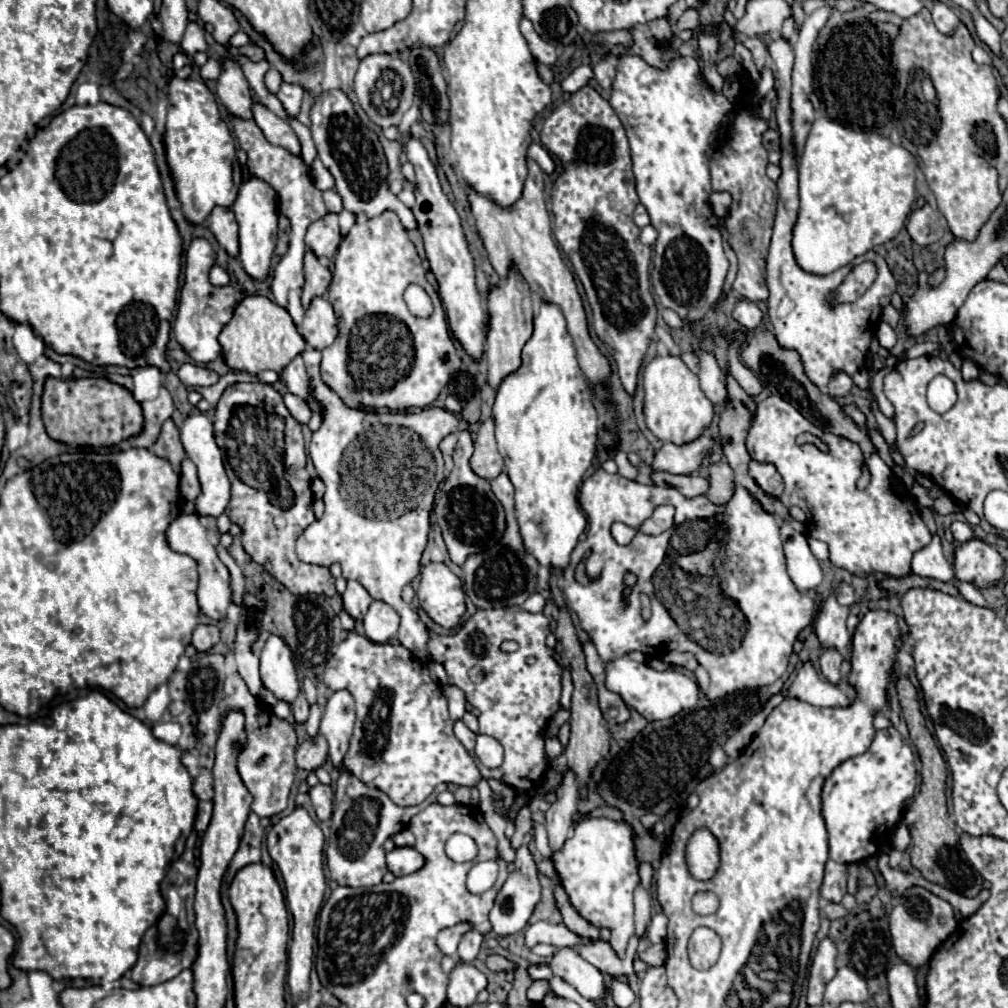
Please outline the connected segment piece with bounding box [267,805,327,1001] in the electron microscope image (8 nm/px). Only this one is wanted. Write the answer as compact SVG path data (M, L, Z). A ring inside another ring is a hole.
M297 805L295 811L275 823L267 835L267 849L273 861L279 865L283 881L287 907L293 913L293 941L289 947L289 975L287 985L293 1001L309 991L309 973L313 964L313 948L316 943L315 926L318 913L323 903L323 895L327 889L325 873L323 873L323 831L309 817L307 809Z

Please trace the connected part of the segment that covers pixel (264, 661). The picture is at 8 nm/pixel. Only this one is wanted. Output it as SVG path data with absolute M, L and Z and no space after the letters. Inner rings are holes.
M271 635L261 651L261 683L285 703L293 703L301 691L291 649L281 637Z

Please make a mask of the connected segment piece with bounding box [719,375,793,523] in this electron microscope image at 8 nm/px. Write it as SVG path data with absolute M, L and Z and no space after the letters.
M727 375L727 393L729 393L729 403L721 409L721 419L719 419L719 443L721 443L721 447L723 447L723 455L727 457L727 463L731 465L731 469L733 469L733 473L735 473L735 477L737 477L737 485L745 487L745 489L761 503L761 507L763 507L767 513L779 515L783 521L793 523L787 507L785 507L779 499L775 499L775 497L765 497L765 493L761 493L761 489L757 489L757 483L755 483L755 481L749 477L749 473L747 473L747 471L749 471L749 461L751 461L751 457L749 457L749 453L747 453L747 449L745 449L745 437L747 437L747 431L749 431L753 413L755 413L755 409L757 409L755 399L753 399L751 395L747 395L731 375Z

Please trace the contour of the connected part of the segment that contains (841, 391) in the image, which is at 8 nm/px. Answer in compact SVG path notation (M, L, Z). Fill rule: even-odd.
M839 373L839 375L833 375L833 381L829 381L827 385L827 393L831 397L845 397L853 387L853 381L849 375L845 373Z

